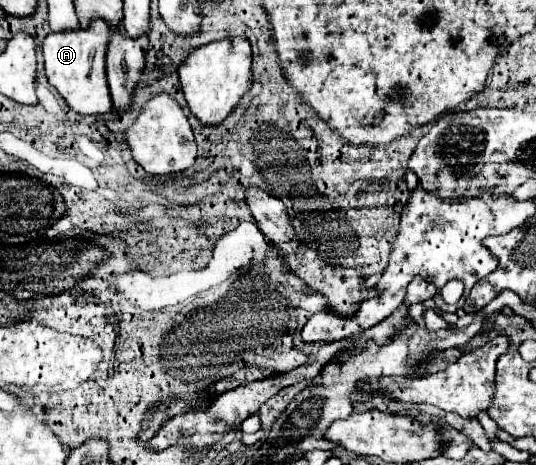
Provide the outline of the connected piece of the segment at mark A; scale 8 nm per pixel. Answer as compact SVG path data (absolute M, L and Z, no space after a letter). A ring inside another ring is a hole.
M92 18L88 28L52 32L42 42L46 78L62 94L66 104L78 114L104 114L112 106L104 70L108 32L110 26L106 24L106 20Z

